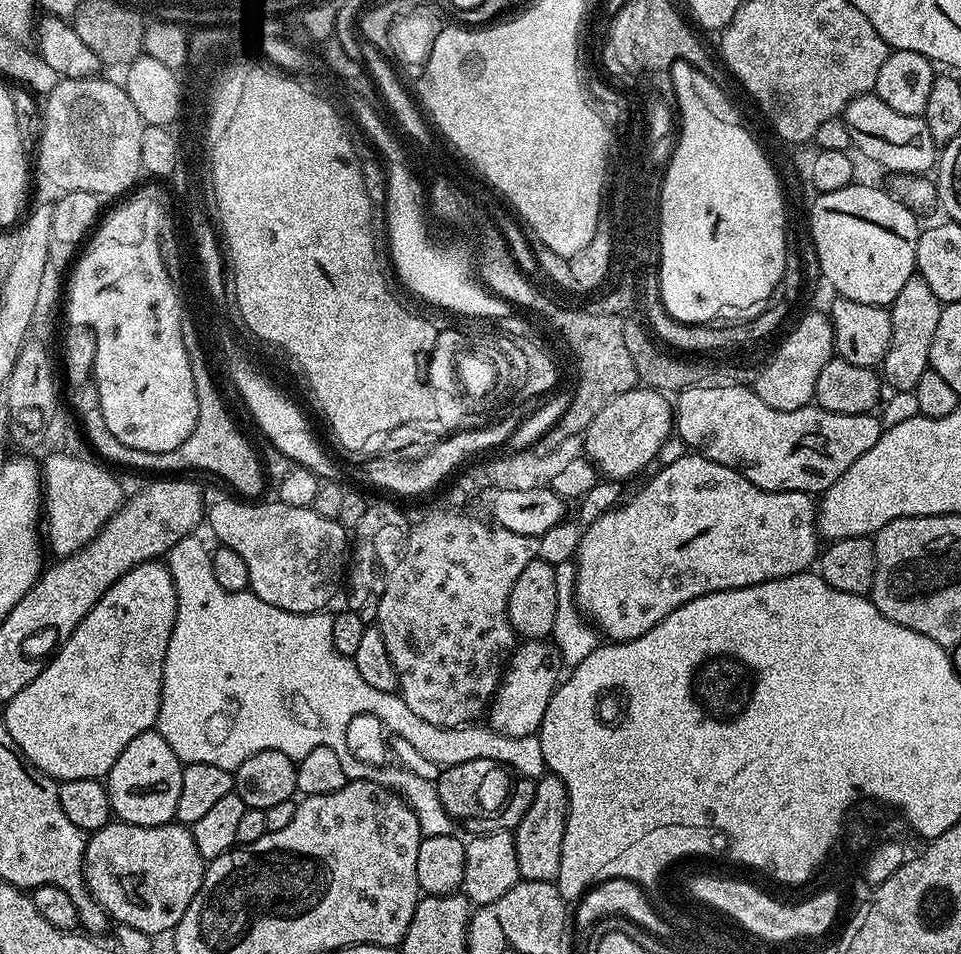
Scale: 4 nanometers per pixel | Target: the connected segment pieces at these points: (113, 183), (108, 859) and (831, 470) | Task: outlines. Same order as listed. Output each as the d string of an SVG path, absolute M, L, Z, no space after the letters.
M99 75L90 78L74 78L73 80L62 80L54 86L54 90L50 90L42 100L42 119L40 121L40 143L34 152L34 164L40 167L40 172L53 184L54 187L60 188L61 193L77 192L78 190L86 190L90 194L98 194L102 198L108 196L123 197L129 190L135 189L138 182L136 179L142 176L141 162L141 137L145 126L143 118L138 114L138 110L134 110L134 102L130 102L130 94L124 89L123 83L112 80L100 80Z
M112 820L89 835L84 851L84 880L89 894L105 908L117 925L125 924L149 934L171 933L175 929L182 914L186 914L186 906L194 902L194 894L198 894L202 886L205 867L206 862L198 853L191 829L179 822L140 827Z
M729 386L714 389L686 389L674 400L674 432L689 444L693 453L699 454L719 464L739 468L747 480L754 482L767 492L806 492L822 494L874 442L878 442L882 431L882 420L879 415L863 412L862 414L834 414L819 406L809 406L798 410L774 410L766 406L762 398L751 387Z

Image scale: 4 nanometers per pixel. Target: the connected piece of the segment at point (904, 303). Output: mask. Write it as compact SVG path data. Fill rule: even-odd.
M914 274L898 290L898 298L890 306L892 313L892 337L890 346L884 355L882 365L882 380L889 384L892 392L915 392L918 386L918 378L930 371L930 342L934 342L934 330L938 326L938 314L942 305L940 300L926 286L926 278ZM884 371L884 372L883 372Z

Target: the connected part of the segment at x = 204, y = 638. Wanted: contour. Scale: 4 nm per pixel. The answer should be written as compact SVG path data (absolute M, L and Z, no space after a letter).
M193 534L182 538L170 551L166 557L166 563L170 574L174 578L174 590L176 591L176 617L174 618L174 630L170 634L170 646L166 650L166 662L164 663L164 673L162 674L162 702L160 703L160 713L156 719L155 731L159 732L162 738L174 750L174 754L180 763L197 764L206 762L206 766L222 766L222 770L235 773L246 758L258 754L262 750L278 750L286 754L291 760L299 762L310 750L318 746L330 746L334 754L342 761L342 770L346 770L349 780L369 780L375 784L380 784L397 794L402 794L409 808L415 812L420 831L424 836L450 836L454 832L454 821L448 815L448 811L442 806L442 802L436 793L435 783L431 779L427 780L424 776L415 776L412 772L407 772L404 768L392 768L392 740L401 740L404 744L409 744L420 756L425 756L432 764L447 766L458 762L470 762L478 758L487 760L497 760L499 764L507 766L513 773L519 774L524 778L539 778L545 775L546 769L542 758L542 746L539 742L517 742L515 739L502 735L500 732L492 731L491 727L476 728L480 726L465 726L462 728L439 728L430 726L430 722L422 722L410 706L396 692L383 692L374 690L374 686L366 686L366 681L362 679L362 674L358 674L358 666L354 666L351 656L343 656L334 650L334 638L332 637L332 617L333 613L328 610L318 612L287 612L278 610L278 606L270 606L270 602L262 602L262 598L255 596L252 591L230 592L222 590L214 578L214 566L212 565L212 553L209 545L204 545L199 540L199 535Z

